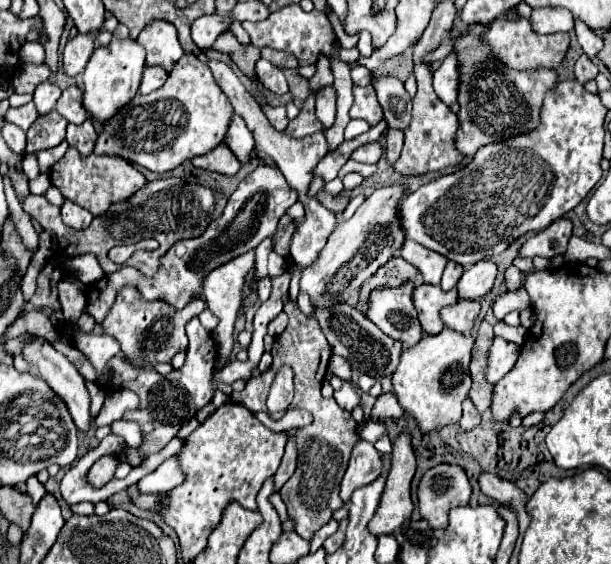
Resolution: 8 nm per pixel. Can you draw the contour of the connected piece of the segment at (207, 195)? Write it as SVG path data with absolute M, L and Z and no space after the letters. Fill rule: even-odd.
M166 177L166 179L150 181L140 191L136 191L130 197L130 201L112 205L106 215L94 217L94 221L90 223L90 227L86 227L82 231L66 227L60 221L60 207L50 205L44 199L44 195L28 195L22 201L22 207L44 229L54 231L56 237L58 237L58 257L52 259L50 265L46 265L40 271L36 293L30 299L30 303L34 307L46 307L48 313L54 313L54 311L60 311L58 289L54 285L58 281L62 281L62 277L64 277L60 259L64 259L64 257L76 257L76 255L82 255L82 253L92 253L92 255L98 257L100 267L104 269L104 273L112 273L114 269L120 269L120 265L110 263L108 251L112 247L116 247L116 245L138 243L142 239L156 239L160 243L158 255L164 255L176 241L188 239L188 237L200 237L200 233L204 233L204 227L210 225L210 215L212 215L212 209L214 209L214 193L212 193L212 189L208 189L204 185L188 183L188 181L178 179L178 177Z

